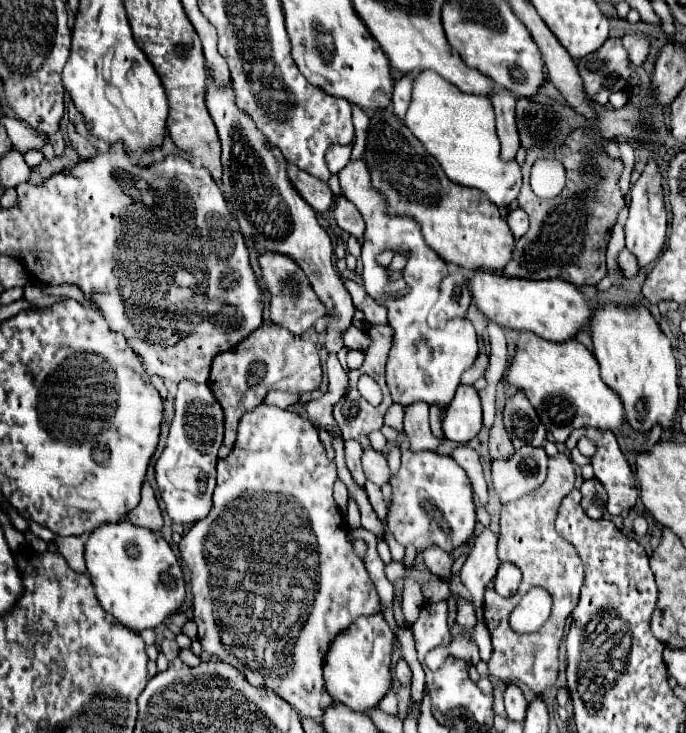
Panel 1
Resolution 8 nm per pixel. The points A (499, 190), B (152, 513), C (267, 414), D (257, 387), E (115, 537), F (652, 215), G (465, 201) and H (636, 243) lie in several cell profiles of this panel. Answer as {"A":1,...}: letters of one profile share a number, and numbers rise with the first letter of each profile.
{"A":1,"B":2,"C":3,"D":4,"E":5,"F":6,"G":7,"H":6}

